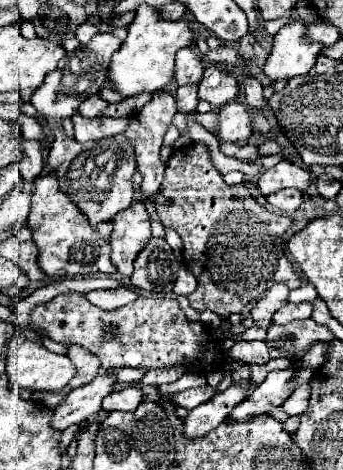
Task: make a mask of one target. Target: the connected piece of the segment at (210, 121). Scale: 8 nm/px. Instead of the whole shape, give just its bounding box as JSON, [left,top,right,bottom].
[195,111,217,138]

